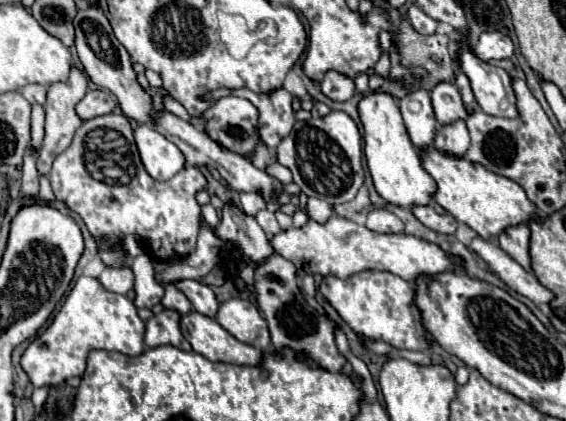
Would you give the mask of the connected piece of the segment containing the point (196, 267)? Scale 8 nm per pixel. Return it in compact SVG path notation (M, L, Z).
M201 217L201 231L199 231L199 241L201 247L195 249L187 259L177 261L177 263L169 263L169 269L163 273L157 273L157 281L159 283L167 283L171 279L197 279L201 281L211 269L213 265L221 259L221 253L225 251L225 243L213 235L211 227L205 223L205 219Z

